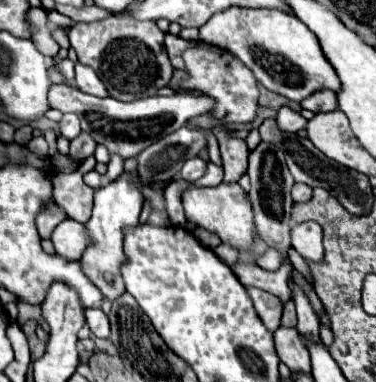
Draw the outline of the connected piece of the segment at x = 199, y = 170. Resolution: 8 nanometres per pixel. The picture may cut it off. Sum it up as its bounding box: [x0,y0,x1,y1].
[181,158,207,182]

